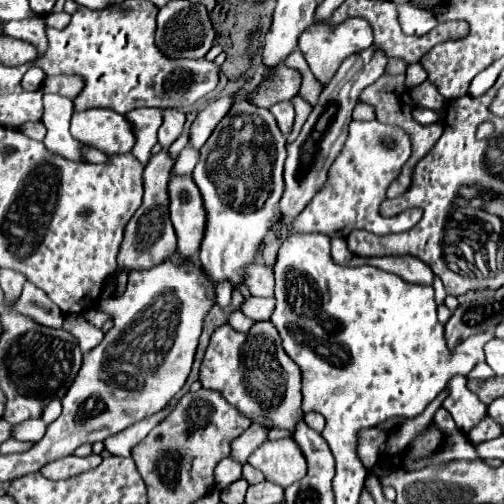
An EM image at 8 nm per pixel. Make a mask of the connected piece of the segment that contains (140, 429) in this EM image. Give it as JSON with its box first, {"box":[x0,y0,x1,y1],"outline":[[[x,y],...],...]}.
{"box":[103,406,175,456],"outline":[[[169,406],[169,408],[165,408],[163,412],[153,414],[153,416],[145,418],[145,420],[133,424],[131,428],[125,428],[123,432],[107,438],[107,440],[103,442],[103,444],[105,444],[105,450],[111,452],[111,454],[115,454],[115,456],[131,456],[133,446],[139,444],[139,442],[153,430],[153,426],[157,426],[163,418],[167,418],[167,416],[173,412],[173,408],[175,408],[175,406]]]}

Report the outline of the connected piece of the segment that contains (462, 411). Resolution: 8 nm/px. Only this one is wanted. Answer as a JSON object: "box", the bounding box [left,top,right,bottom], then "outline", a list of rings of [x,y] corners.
{"box":[441,376,487,432],"outline":[[[453,376],[447,384],[449,396],[443,400],[441,408],[445,408],[459,430],[469,432],[483,416],[487,414],[487,406],[465,386],[467,378],[465,376]]]}

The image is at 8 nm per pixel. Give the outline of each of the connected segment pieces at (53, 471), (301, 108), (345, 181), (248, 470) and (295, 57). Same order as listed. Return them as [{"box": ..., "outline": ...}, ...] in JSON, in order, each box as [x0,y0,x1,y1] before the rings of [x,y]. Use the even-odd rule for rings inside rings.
[{"box":[41,454,103,480],"outline":[[[91,454],[87,458],[77,458],[77,456],[65,456],[61,460],[55,460],[55,462],[49,462],[41,468],[41,474],[45,478],[51,478],[51,480],[67,480],[71,476],[77,476],[77,474],[83,474],[85,470],[91,470],[95,466],[99,466],[103,458],[97,456],[97,454]]]},{"box":[287,95,312,143],"outline":[[[299,95],[292,98],[292,102],[296,115],[292,131],[287,137],[287,143],[293,142],[298,137],[303,124],[306,122],[312,111],[312,106],[308,102],[305,102]]]},{"box":[293,120,411,238],"outline":[[[355,120],[355,122],[351,122],[349,138],[347,138],[341,154],[337,156],[337,160],[333,162],[333,166],[329,170],[327,184],[317,192],[317,196],[297,216],[295,226],[293,226],[293,232],[323,232],[323,234],[327,234],[331,238],[335,238],[335,236],[345,238],[355,228],[373,232],[373,228],[377,226],[379,218],[383,218],[379,214],[379,206],[385,200],[385,192],[387,192],[389,184],[397,178],[401,166],[409,160],[409,156],[411,156],[411,142],[409,142],[407,132],[403,132],[401,128],[395,128],[395,126],[389,126],[389,124],[381,124],[379,120],[371,120],[371,122],[357,122]],[[387,136],[395,140],[395,148],[391,148],[391,150],[385,148],[383,142],[381,142]]]},{"box":[243,464,265,484],"outline":[[[245,464],[245,466],[243,466],[243,478],[245,478],[249,484],[259,484],[259,482],[265,480],[263,472],[259,472],[259,470],[253,468],[251,464]]]},{"box":[285,51,310,76],"outline":[[[300,51],[292,52],[285,60],[285,65],[297,69],[302,76],[310,74],[310,68]]]}]

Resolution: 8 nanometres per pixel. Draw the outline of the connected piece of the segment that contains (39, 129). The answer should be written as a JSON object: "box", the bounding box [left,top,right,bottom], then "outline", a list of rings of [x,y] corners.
{"box":[21,122,47,140],"outline":[[[27,122],[27,124],[21,126],[21,132],[27,134],[27,136],[31,136],[33,140],[43,140],[47,130],[45,130],[45,126],[41,122]]]}

